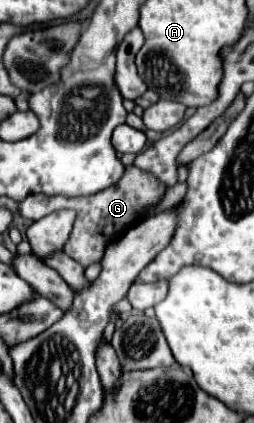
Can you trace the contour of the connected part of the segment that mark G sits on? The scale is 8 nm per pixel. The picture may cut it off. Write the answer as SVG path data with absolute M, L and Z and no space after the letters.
M131 165L131 167L125 169L125 175L113 187L107 187L105 191L99 191L97 195L77 197L77 199L61 199L61 195L53 197L53 199L49 199L47 195L27 195L23 201L19 201L17 211L19 211L21 217L35 221L35 219L45 217L51 211L57 211L57 209L75 209L77 216L63 251L71 259L75 259L79 265L89 267L91 263L97 263L101 259L105 247L113 239L117 239L117 235L121 235L133 223L137 223L141 213L149 205L155 205L161 199L163 193L165 193L165 185L161 185L151 175L145 175L135 165Z

